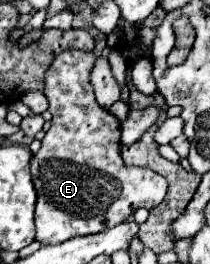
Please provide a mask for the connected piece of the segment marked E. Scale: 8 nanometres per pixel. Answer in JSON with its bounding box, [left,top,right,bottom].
[30,51,168,245]

